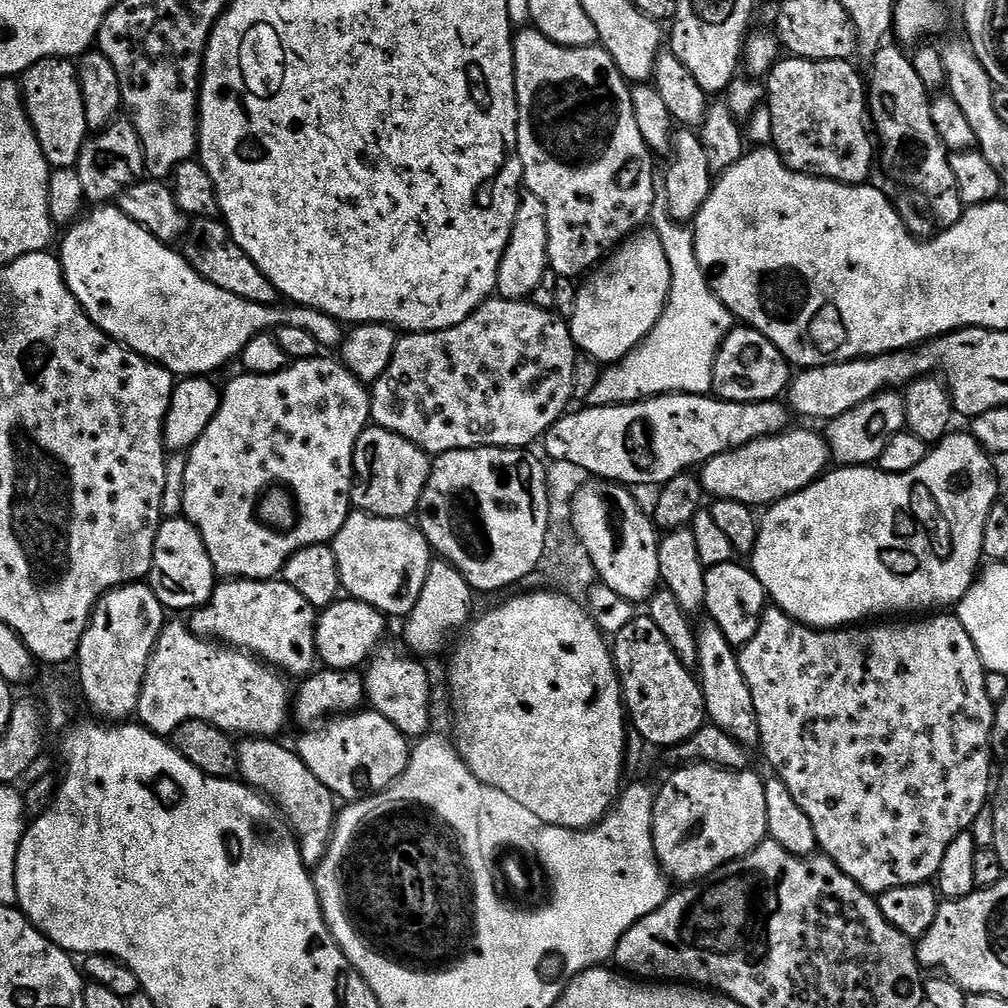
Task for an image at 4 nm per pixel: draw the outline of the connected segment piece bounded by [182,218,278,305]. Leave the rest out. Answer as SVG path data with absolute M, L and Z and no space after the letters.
M196 218L187 225L182 237L182 255L188 260L188 265L206 282L214 282L214 286L222 286L222 290L230 290L230 294L238 294L238 298L246 298L250 302L260 304L275 305L278 300L278 293L274 285L250 262L250 258L243 252L237 244L232 241L232 236L228 232L228 227L224 225L220 218Z

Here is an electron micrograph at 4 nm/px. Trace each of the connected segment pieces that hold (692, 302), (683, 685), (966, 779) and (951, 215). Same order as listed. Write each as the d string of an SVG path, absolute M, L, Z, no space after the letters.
M663 198L652 203L650 228L658 234L662 242L662 250L666 250L666 262L670 262L670 294L664 313L658 318L654 330L638 348L629 356L625 356L618 364L603 369L604 372L596 380L596 385L588 392L587 403L594 408L607 408L609 404L637 404L650 396L666 396L669 394L708 394L712 392L712 371L716 361L716 351L720 343L734 327L732 311L716 296L716 289L708 282L702 266L696 257L696 238L691 227L681 221L674 220L668 213Z
M647 614L637 615L630 626L622 626L622 630L615 633L611 649L627 719L635 732L642 736L645 745L655 746L659 740L672 740L678 745L705 727L704 695L699 679L682 666L662 630L654 626Z
M768 606L758 626L758 634L754 634L754 638L750 638L750 642L738 652L746 686L750 686L750 694L754 698L754 710L760 727L759 747L764 748L769 766L776 771L773 772L775 779L786 782L786 790L790 790L794 802L798 802L798 806L802 806L802 811L810 818L819 851L829 856L847 876L854 878L862 890L873 894L898 886L929 883L940 871L946 846L950 846L958 834L969 831L973 827L971 824L979 818L980 811L983 808L985 811L990 800L990 785L994 780L988 752L996 709L990 694L986 694L986 673L978 658L978 650L974 650L974 642L970 642L970 634L966 634L966 626L962 626L955 614L932 614L913 620L916 620L913 624L880 622L877 628L849 626L821 630L799 624L780 608Z
M895 43L881 44L870 57L870 64L872 69L866 72L866 112L878 141L879 167L881 164L898 183L913 188L928 203L941 229L954 226L966 205L958 198L948 147L938 138L934 118L930 118L930 89L918 78L911 55Z

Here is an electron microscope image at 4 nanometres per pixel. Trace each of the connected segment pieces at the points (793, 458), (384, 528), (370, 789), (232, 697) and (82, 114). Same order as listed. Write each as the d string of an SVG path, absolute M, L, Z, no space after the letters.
M793 427L776 436L764 436L733 452L710 458L699 469L700 485L709 497L733 500L753 506L771 506L776 501L801 492L824 475L830 464L828 441L816 432Z
M353 511L346 518L342 530L338 530L336 539L331 541L334 554L338 558L338 574L343 591L353 600L361 600L383 612L385 617L407 617L418 602L418 594L422 594L422 586L426 582L426 570L431 566L434 553L428 546L428 540L420 532L415 523L407 519L391 520L381 516L372 516L368 512Z
M357 710L347 714L336 714L325 719L319 726L312 726L297 744L294 751L300 756L302 762L310 768L312 774L323 786L332 791L334 797L344 800L364 800L375 792L383 793L406 770L410 755L409 737L403 736L382 714L374 710Z
M168 622L160 631L146 666L146 678L135 715L144 727L165 738L171 737L172 732L182 726L182 722L191 720L213 724L215 728L229 734L237 732L237 737L240 738L276 738L280 736L278 734L283 730L284 723L290 720L290 688L288 692L287 682L289 683L277 669L265 664L263 660L227 644L196 636L187 623Z
M68 58L39 60L22 73L19 85L28 120L32 123L38 146L42 146L42 154L48 159L49 165L53 169L75 168L82 154L82 146L90 135L76 64Z

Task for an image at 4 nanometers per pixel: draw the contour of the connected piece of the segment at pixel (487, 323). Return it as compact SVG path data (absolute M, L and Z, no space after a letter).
M489 298L458 326L441 332L413 332L397 339L390 366L370 385L371 423L414 442L429 454L463 448L524 450L569 411L576 356L571 327L555 311L539 309L528 300Z

